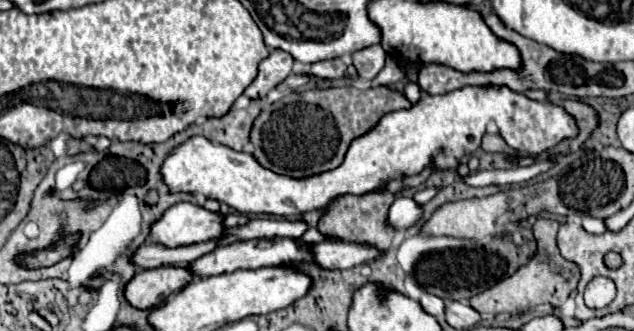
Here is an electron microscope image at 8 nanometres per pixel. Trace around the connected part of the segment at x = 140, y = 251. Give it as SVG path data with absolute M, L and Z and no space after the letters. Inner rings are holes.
M206 241L206 243L196 243L188 247L162 247L162 245L152 245L144 243L140 245L134 255L130 257L132 265L136 265L135 272L139 269L150 269L162 267L162 265L172 265L172 263L192 263L194 259L202 257L204 253L210 253L218 241Z

